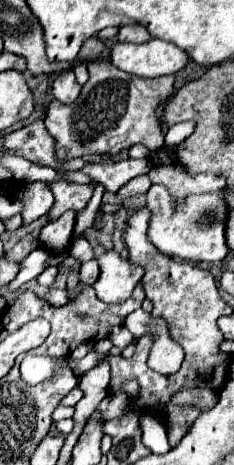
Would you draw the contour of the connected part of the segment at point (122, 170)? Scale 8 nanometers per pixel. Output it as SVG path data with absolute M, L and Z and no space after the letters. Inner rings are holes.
M122 159L114 165L102 165L102 163L88 163L82 173L90 175L92 179L100 181L110 193L120 191L130 179L138 175L146 175L152 169L152 163L148 159Z

